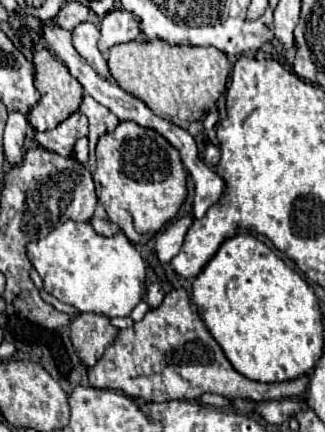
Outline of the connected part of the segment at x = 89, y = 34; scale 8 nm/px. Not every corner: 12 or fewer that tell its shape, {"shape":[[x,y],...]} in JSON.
{"shape":[[83,22],[71,30],[75,50],[101,74],[107,62],[97,50],[99,28]]}

